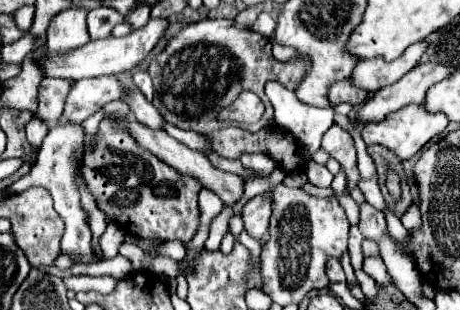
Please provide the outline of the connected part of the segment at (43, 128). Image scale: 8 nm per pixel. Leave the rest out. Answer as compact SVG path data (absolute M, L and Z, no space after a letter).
M34 115L34 117L28 121L28 125L26 125L26 137L28 137L28 141L30 141L34 147L40 147L40 145L42 145L42 139L46 137L46 133L48 133L48 125Z

